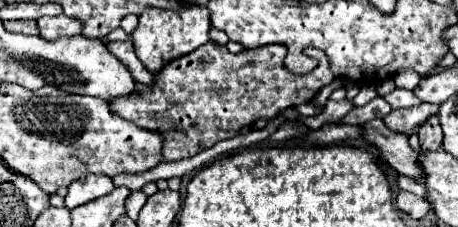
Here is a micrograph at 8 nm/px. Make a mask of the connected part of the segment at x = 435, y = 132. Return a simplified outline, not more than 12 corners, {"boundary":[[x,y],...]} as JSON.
{"boundary":[[430,117],[418,129],[420,147],[436,151],[442,147],[438,117]]}

